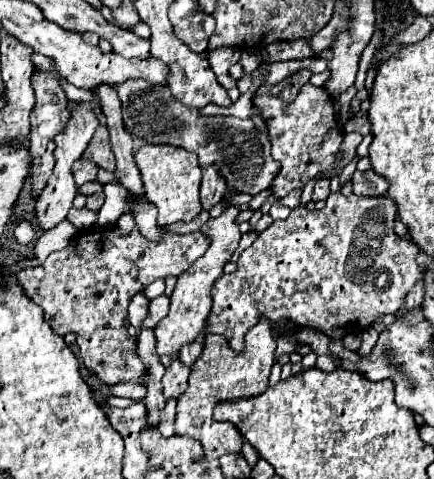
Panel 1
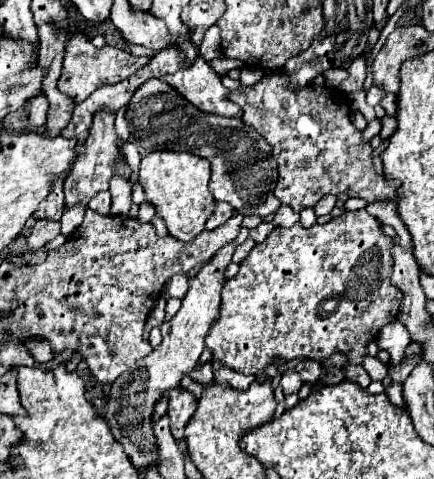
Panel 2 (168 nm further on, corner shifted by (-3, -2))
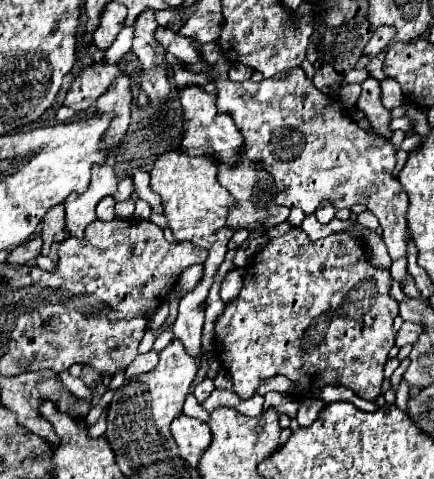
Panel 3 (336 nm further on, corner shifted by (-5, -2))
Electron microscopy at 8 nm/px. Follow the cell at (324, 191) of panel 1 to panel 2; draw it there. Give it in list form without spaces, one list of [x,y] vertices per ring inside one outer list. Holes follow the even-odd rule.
[[[324,195],[324,197],[318,201],[318,205],[314,205],[316,215],[328,215],[328,213],[332,211],[334,203],[336,203],[336,197],[334,197],[334,195]]]

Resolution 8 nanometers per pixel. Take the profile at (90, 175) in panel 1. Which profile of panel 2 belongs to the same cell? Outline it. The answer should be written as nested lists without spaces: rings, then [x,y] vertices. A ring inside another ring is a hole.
[[[96,113],[94,123],[90,127],[90,135],[86,139],[84,151],[74,161],[74,167],[70,175],[64,179],[64,195],[66,195],[66,207],[72,207],[74,203],[88,203],[98,191],[108,189],[108,181],[112,177],[112,163],[118,157],[116,147],[116,129],[114,129],[114,113]]]

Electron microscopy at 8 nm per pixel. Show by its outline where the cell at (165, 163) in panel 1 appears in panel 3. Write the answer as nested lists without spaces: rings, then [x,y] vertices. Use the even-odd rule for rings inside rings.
[[[170,151],[158,157],[150,173],[152,189],[162,197],[164,213],[178,241],[190,241],[196,247],[210,249],[216,241],[216,231],[226,227],[226,219],[236,199],[218,183],[218,165],[212,157],[190,157],[182,151]]]

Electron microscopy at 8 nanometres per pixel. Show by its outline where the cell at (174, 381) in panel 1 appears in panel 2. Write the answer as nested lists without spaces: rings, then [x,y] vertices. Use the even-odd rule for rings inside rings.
[[[174,387],[168,391],[168,417],[172,435],[176,439],[184,437],[184,425],[188,423],[194,411],[196,411],[196,397],[188,389]]]

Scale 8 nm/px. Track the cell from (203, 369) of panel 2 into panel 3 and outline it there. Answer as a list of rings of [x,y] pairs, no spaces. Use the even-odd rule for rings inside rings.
[[[204,379],[202,383],[198,383],[196,385],[196,389],[194,389],[194,395],[196,395],[196,399],[198,399],[198,403],[202,405],[208,397],[210,397],[210,393],[214,391],[214,383],[210,381],[210,379]]]

